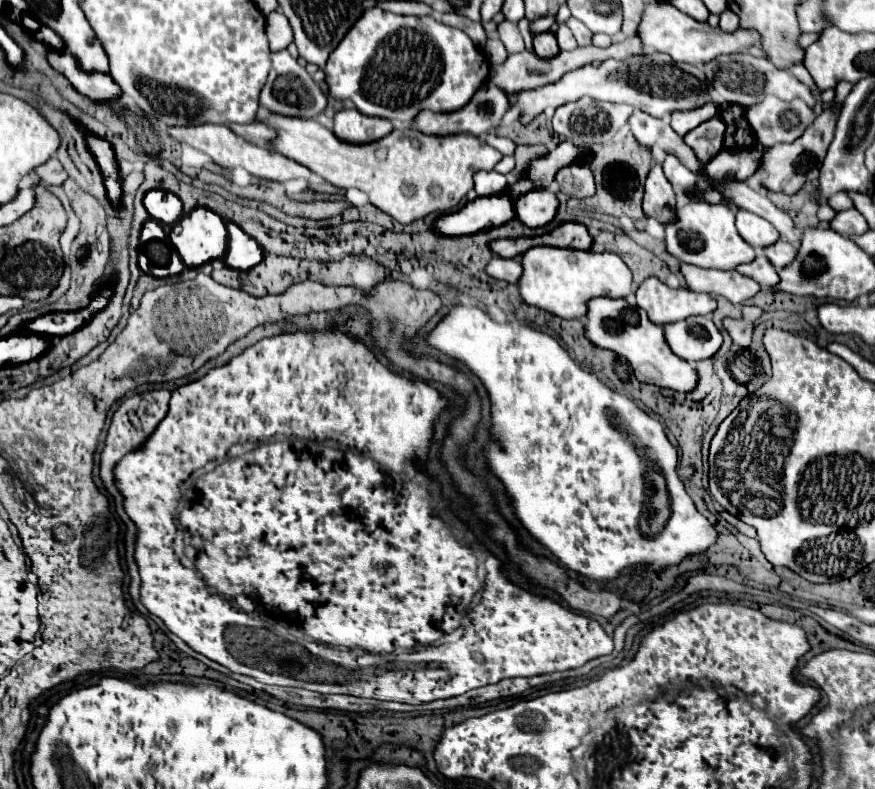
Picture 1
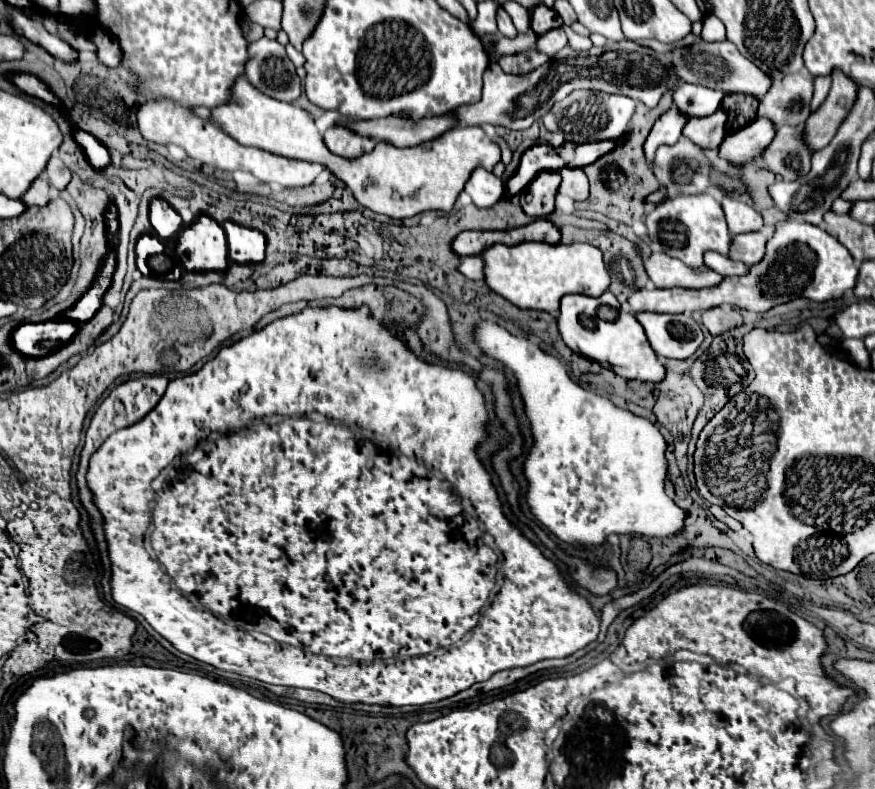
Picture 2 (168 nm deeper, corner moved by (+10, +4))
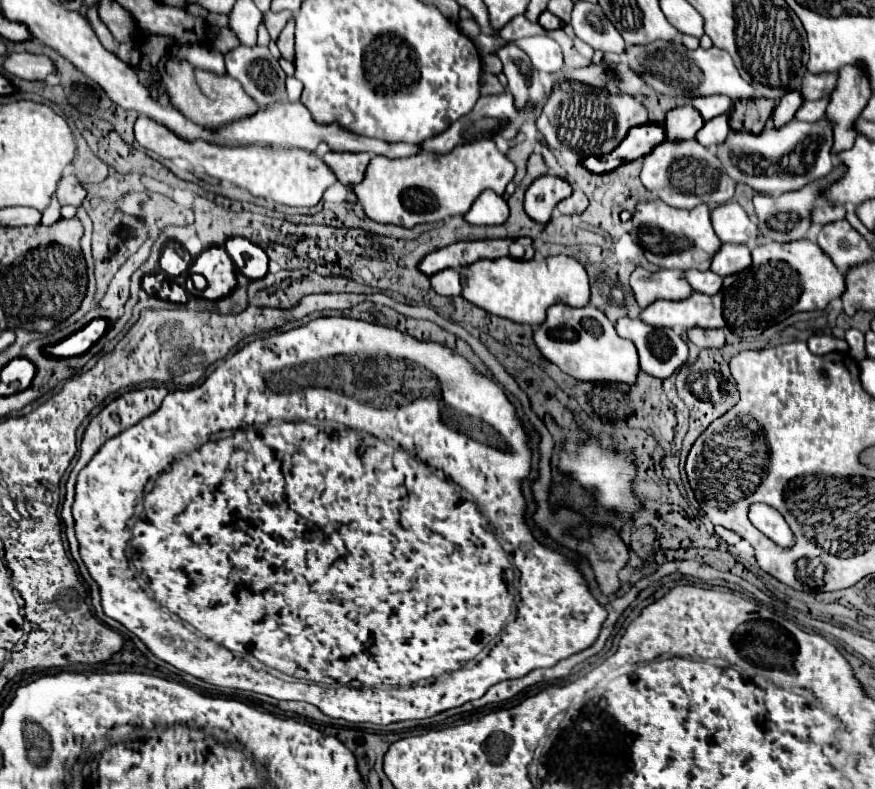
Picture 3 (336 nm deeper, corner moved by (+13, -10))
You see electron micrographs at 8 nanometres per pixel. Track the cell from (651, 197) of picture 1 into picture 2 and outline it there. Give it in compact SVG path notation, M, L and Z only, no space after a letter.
M670 107L666 113L662 113L662 117L656 121L656 125L652 127L652 131L646 139L646 145L644 145L646 159L648 161L654 159L654 151L658 145L674 145L680 139L686 121L688 121L688 117L684 117L684 113L678 113L678 109L674 109L674 107Z

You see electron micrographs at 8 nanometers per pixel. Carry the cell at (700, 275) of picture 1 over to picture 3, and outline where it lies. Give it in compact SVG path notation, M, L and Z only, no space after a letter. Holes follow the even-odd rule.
M637 267L631 273L631 289L641 309L645 309L657 299L675 301L675 299L687 299L695 293L693 287L687 283L685 273L667 271L667 269L659 269L651 273L643 267ZM675 295L685 295L685 297L675 297Z

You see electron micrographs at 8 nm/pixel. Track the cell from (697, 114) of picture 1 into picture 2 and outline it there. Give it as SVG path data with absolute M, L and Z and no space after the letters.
M682 83L674 91L674 105L688 117L706 117L720 107L722 97L724 93L718 93L714 89Z

